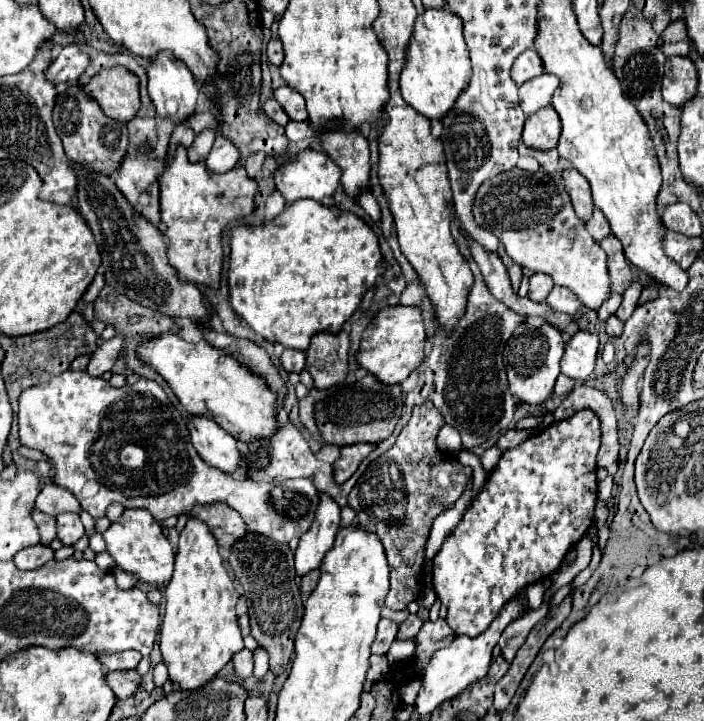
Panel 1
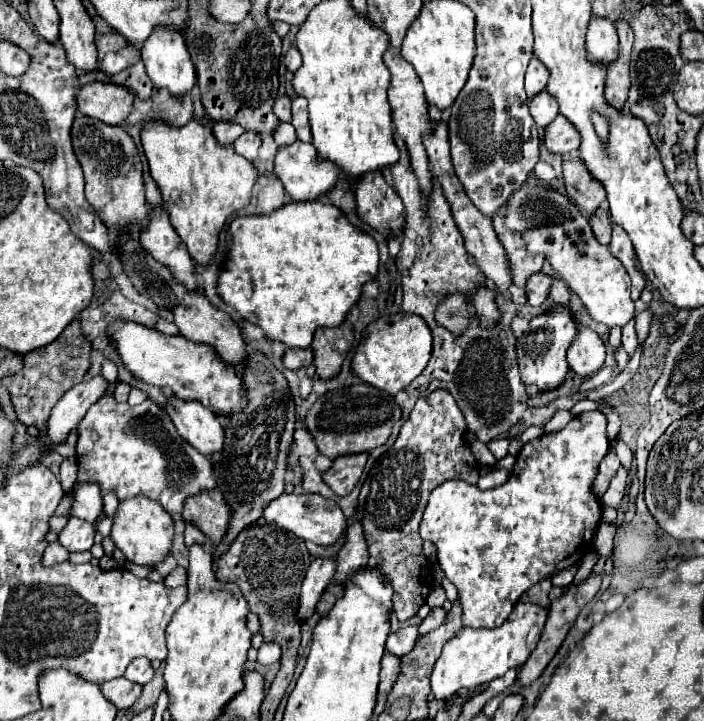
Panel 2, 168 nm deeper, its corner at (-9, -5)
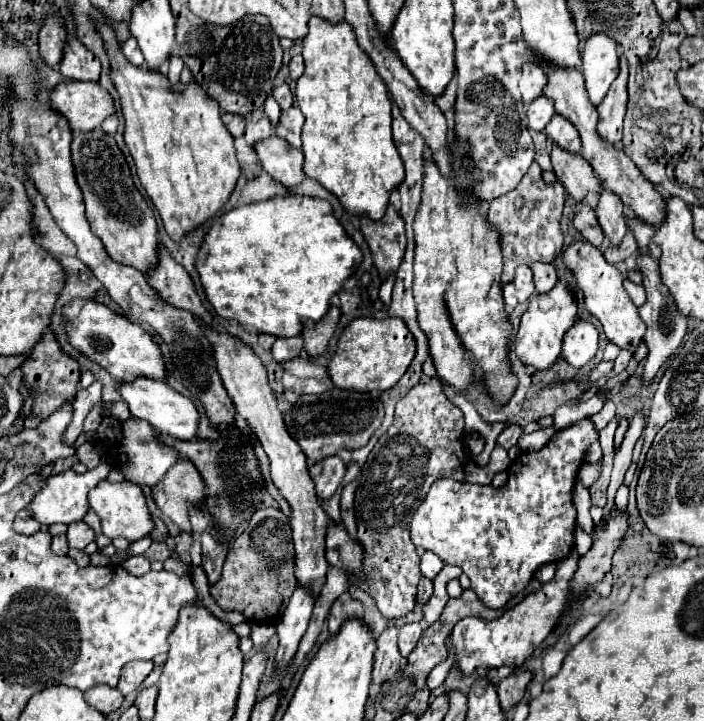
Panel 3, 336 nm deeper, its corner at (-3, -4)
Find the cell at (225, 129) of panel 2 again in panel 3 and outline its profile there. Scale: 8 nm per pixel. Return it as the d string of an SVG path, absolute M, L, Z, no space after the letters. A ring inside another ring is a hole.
M224 113L222 115L222 123L226 125L226 129L230 131L232 137L242 137L244 135L244 127L246 127L246 119L242 115L232 115L232 113Z

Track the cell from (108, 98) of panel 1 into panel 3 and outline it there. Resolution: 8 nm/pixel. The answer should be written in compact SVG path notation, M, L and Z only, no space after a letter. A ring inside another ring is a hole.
M64 81L50 91L50 107L68 119L72 131L92 131L114 113L114 99L98 83Z

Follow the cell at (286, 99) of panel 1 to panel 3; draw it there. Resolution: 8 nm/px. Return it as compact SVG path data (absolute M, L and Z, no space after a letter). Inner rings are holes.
M292 107L288 111L282 111L280 121L276 125L276 135L286 139L290 145L300 147L300 131L304 125L304 115L298 107Z

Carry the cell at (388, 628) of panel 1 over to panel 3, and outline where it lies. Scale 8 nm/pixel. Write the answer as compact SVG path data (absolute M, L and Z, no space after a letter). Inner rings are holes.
M408 623L400 627L400 635L398 635L398 647L402 657L408 657L408 653L416 647L420 635L422 635L422 625L420 623Z

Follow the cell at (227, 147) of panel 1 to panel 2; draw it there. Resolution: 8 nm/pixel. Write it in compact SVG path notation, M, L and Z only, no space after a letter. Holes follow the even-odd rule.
M244 132L240 138L234 140L232 148L236 150L236 154L242 154L246 160L254 160L258 154L258 146L262 142L262 136L256 132Z

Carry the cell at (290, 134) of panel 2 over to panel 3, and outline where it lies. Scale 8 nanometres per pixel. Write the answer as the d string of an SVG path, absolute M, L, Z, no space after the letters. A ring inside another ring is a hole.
M272 95L266 99L266 103L264 103L264 109L266 109L266 115L272 119L272 127L276 127L276 123L278 123L278 117L280 117L280 107L278 107L278 103L276 103L276 99L274 99Z

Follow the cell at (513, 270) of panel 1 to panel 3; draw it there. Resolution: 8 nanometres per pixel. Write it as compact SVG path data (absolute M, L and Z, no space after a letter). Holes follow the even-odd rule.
M536 161L530 165L530 169L526 171L526 175L522 177L520 185L514 191L510 191L490 203L488 221L492 225L496 225L502 235L502 255L504 255L502 283L510 283L516 267L522 263L526 263L526 265L532 265L536 261L552 263L560 255L560 251L564 247L564 235L560 229L562 209L564 209L562 183L558 183L558 181L554 181L550 185L544 183L542 169ZM518 197L524 199L524 205L520 209L514 205L514 201Z

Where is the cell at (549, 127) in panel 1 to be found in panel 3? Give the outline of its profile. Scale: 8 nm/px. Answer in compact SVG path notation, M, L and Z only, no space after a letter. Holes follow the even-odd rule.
M554 115L552 121L546 125L546 131L544 131L556 145L560 145L562 149L570 151L570 153L580 153L582 149L582 141L580 141L580 135L578 131L574 129L574 125L562 117L562 115Z

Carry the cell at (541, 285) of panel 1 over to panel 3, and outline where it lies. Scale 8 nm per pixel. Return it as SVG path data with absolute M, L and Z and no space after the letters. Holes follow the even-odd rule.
M520 265L514 275L514 287L516 287L516 299L522 303L534 295L534 283L532 283L532 271L528 265Z

